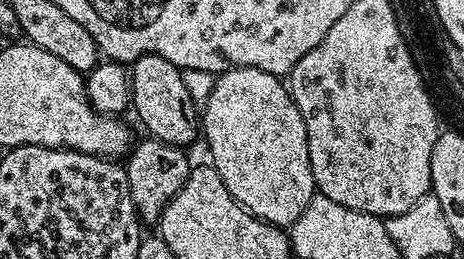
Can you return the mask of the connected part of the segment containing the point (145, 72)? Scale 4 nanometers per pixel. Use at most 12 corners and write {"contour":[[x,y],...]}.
{"contour":[[161,55],[130,66],[133,113],[150,136],[188,147],[197,103]]}

